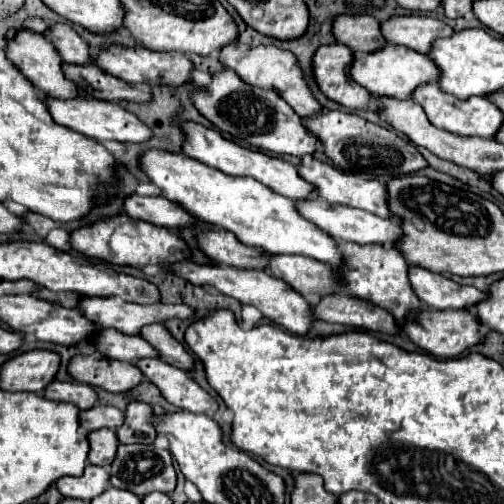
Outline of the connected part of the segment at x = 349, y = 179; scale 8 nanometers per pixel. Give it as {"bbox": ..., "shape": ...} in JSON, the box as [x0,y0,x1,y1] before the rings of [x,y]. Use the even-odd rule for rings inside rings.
{"bbox":[297,158,391,218],"shape":[[[313,158],[309,166],[299,164],[297,172],[305,182],[309,182],[315,188],[315,196],[319,196],[319,198],[323,198],[323,200],[327,200],[331,204],[361,208],[361,210],[367,210],[367,212],[371,212],[375,216],[391,218],[391,214],[387,210],[387,192],[383,190],[383,184],[379,184],[377,180],[361,178],[355,172],[343,172],[343,170],[339,170],[339,168],[335,168],[335,166],[327,164],[327,162],[321,162],[317,158]]]}

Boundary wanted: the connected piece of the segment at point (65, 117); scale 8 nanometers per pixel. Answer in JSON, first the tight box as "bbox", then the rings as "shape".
{"bbox":[43,96,153,142],"shape":[[[43,96],[43,102],[47,104],[47,108],[49,108],[49,112],[51,112],[51,116],[57,124],[63,124],[71,130],[77,130],[79,134],[85,134],[89,138],[117,140],[117,142],[143,142],[143,140],[153,136],[151,130],[141,120],[137,120],[137,116],[123,110],[117,102],[97,100],[97,98],[91,98],[91,96],[75,96],[75,98],[69,98],[69,100]]]}

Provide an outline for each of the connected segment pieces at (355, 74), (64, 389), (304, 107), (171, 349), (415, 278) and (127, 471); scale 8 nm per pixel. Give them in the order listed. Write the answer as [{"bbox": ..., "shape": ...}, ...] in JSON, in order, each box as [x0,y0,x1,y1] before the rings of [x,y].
[{"bbox":[351,44,437,100],"shape":[[[385,44],[383,48],[369,52],[367,58],[355,58],[351,64],[351,78],[375,96],[393,96],[399,100],[407,100],[411,98],[415,86],[433,82],[437,78],[437,68],[429,56],[423,56],[407,46]]]},{"bbox":[43,380,97,410],"shape":[[[53,380],[43,390],[43,396],[49,400],[75,404],[79,410],[87,410],[87,408],[95,406],[95,402],[97,402],[95,390],[91,386],[79,384],[79,382],[57,382],[57,380]]]},{"bbox":[219,42,319,118],"shape":[[[235,42],[227,44],[219,50],[219,62],[223,64],[223,68],[229,68],[233,72],[237,72],[237,76],[251,86],[257,88],[265,88],[265,90],[275,90],[293,110],[295,114],[299,114],[301,118],[311,116],[313,112],[319,112],[319,102],[315,100],[315,96],[311,94],[311,90],[307,88],[301,70],[297,68],[295,56],[287,50],[281,50],[277,46],[255,46],[249,48],[247,52],[243,52]]]},{"bbox":[139,324,193,370],"shape":[[[149,324],[143,326],[143,330],[139,332],[143,340],[147,340],[157,352],[159,358],[171,366],[183,368],[183,370],[191,370],[193,366],[193,358],[185,352],[183,344],[179,344],[167,330],[163,324]]]},{"bbox":[409,266,485,310],"shape":[[[421,266],[409,268],[409,282],[421,304],[425,304],[429,310],[465,308],[485,298],[485,294],[477,288],[455,284],[451,278],[433,274]]]},{"bbox":[109,444,177,498],"shape":[[[119,444],[115,460],[109,466],[109,472],[111,472],[111,486],[129,490],[141,498],[155,490],[169,494],[175,490],[175,484],[177,484],[177,474],[175,474],[169,450],[157,448],[153,444],[147,444],[147,446],[145,444]]]}]

